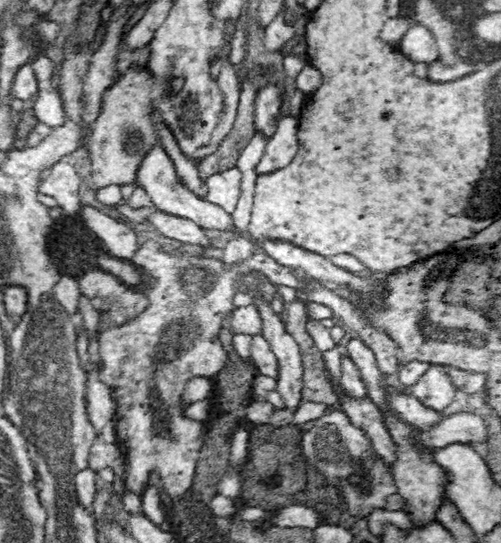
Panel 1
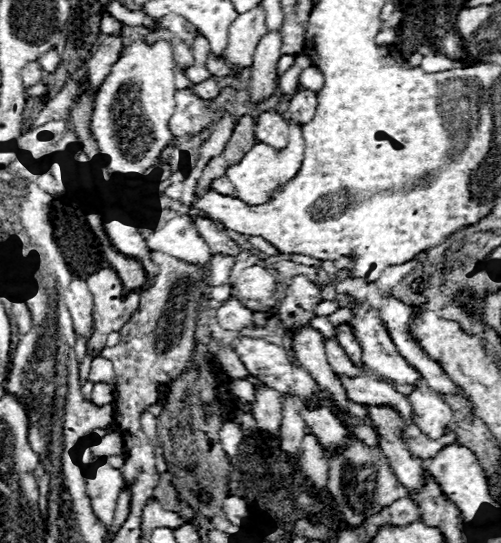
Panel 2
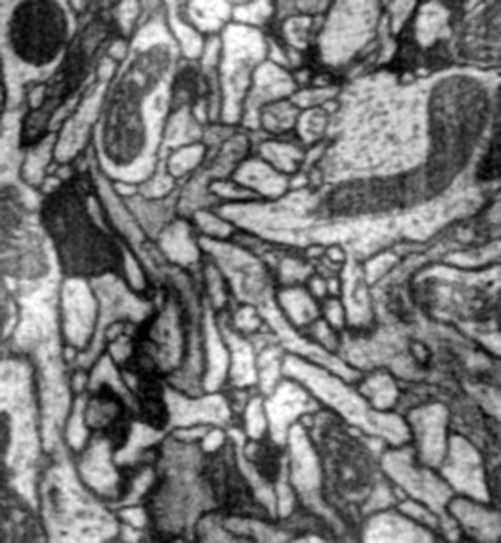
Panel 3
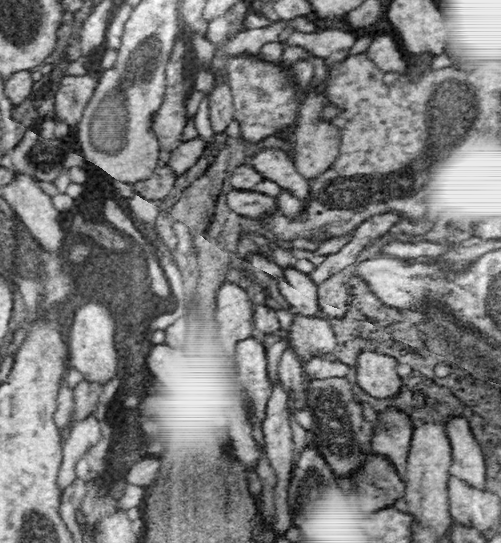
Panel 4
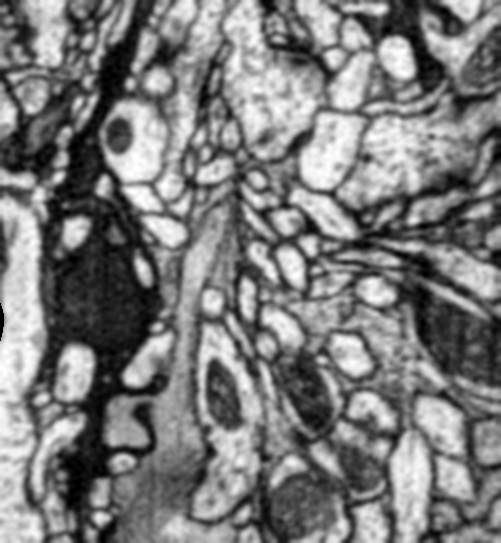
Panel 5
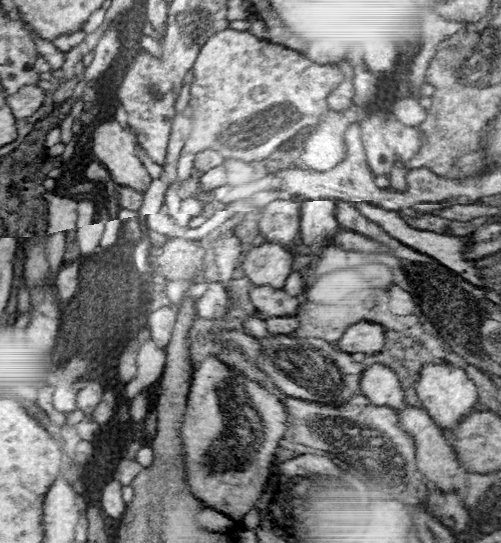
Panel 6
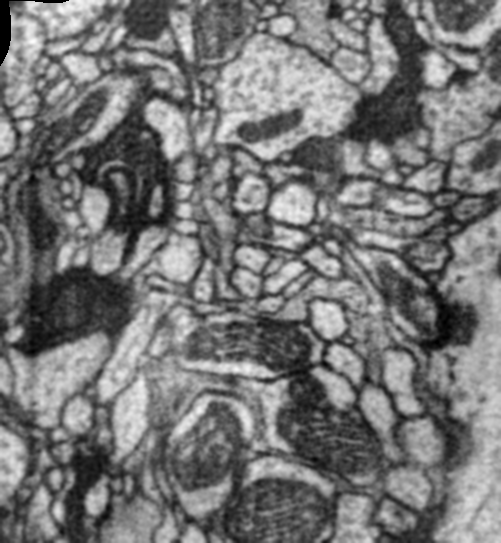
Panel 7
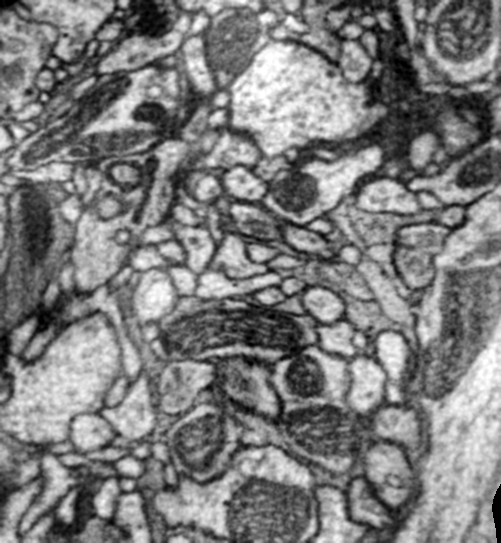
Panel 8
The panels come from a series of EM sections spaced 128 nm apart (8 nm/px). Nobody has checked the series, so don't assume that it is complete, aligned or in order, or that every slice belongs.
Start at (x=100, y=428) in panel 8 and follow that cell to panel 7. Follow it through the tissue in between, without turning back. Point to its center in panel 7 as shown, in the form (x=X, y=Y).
(x=78, y=415)

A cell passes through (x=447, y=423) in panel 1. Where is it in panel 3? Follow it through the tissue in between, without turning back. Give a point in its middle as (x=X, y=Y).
(x=352, y=408)

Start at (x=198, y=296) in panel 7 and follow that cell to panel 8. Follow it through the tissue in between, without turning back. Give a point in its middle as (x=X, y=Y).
(x=200, y=246)

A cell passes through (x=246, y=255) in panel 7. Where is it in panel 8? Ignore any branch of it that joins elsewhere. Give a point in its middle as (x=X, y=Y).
(x=258, y=253)

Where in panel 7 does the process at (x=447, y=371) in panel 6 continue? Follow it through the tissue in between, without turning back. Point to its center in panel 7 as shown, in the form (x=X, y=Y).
(x=399, y=370)

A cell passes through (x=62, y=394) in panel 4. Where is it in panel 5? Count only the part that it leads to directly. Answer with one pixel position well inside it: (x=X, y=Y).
(x=38, y=401)

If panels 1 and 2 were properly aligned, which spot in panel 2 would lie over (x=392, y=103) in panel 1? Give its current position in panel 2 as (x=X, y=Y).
(x=394, y=99)

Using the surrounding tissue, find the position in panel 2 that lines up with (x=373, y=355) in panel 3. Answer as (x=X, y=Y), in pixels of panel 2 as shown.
(x=373, y=359)

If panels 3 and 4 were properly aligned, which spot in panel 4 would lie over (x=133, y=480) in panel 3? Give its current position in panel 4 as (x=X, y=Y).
(x=143, y=483)

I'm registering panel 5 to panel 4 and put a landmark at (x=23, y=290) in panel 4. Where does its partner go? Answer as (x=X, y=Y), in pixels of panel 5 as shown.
(x=8, y=287)

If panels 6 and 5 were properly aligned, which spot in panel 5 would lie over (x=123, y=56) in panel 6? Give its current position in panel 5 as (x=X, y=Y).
(x=137, y=47)

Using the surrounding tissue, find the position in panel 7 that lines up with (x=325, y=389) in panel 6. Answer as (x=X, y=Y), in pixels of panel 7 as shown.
(x=301, y=379)

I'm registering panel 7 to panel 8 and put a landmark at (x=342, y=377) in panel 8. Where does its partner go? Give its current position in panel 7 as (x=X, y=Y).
(x=342, y=382)

